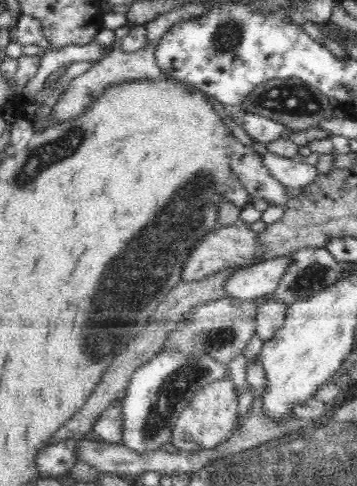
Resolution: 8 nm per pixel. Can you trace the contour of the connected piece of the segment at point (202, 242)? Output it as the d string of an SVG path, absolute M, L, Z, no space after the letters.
M237 223L231 226L219 226L204 234L190 251L188 258L185 260L181 269L181 280L184 283L191 283L202 280L219 270L239 266L246 268L257 262L255 252L257 249L257 234L252 231L248 223Z

